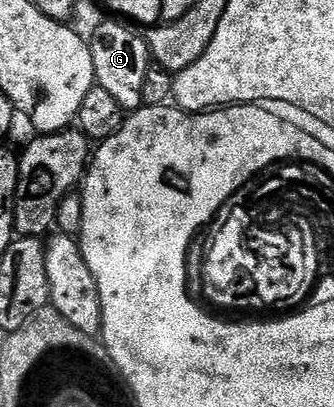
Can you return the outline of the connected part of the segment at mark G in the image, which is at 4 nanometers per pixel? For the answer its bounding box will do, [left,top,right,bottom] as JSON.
[88,19,152,111]

